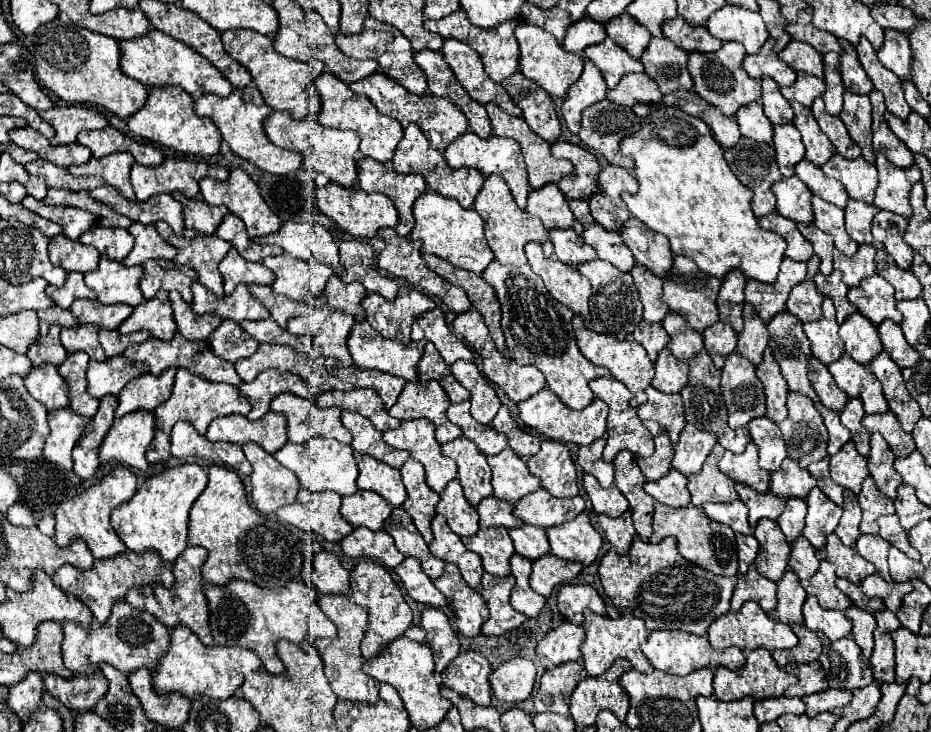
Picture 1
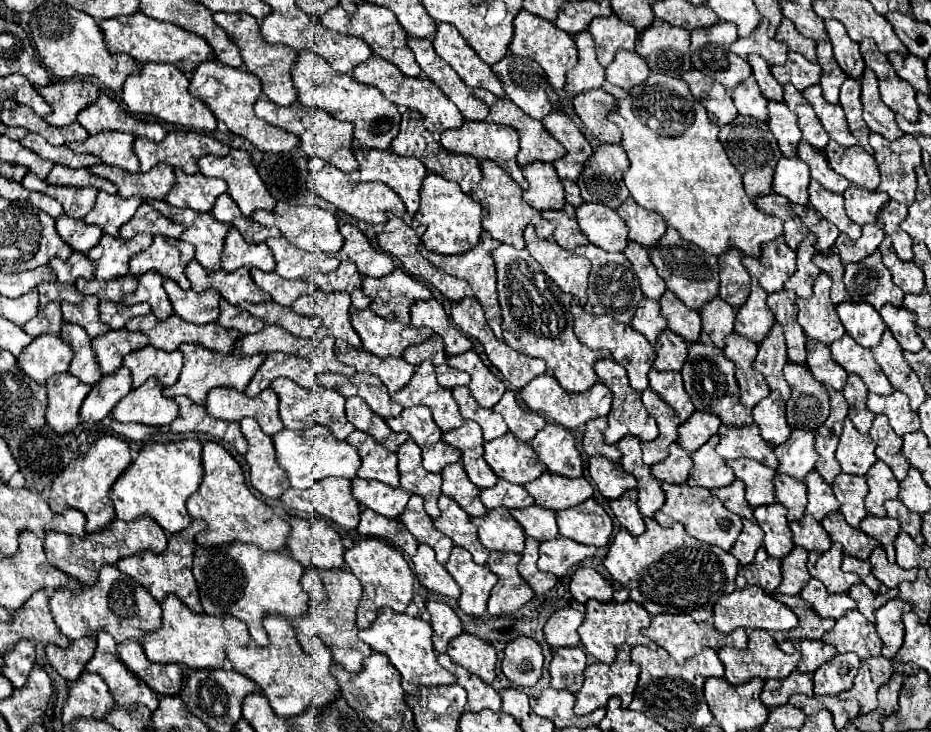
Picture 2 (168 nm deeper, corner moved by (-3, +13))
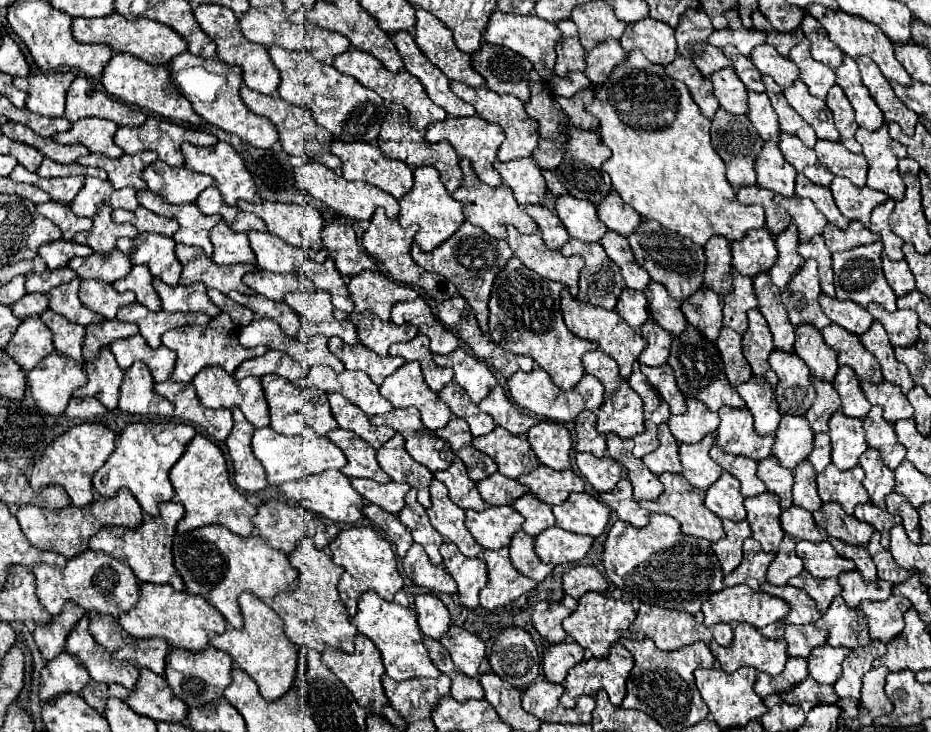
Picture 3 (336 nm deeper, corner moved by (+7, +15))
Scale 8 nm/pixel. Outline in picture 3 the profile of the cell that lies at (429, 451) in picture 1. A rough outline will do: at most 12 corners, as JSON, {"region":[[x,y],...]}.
{"region":[[416,408],[372,416],[406,440],[406,452],[430,472],[454,460],[450,444],[422,424]]}

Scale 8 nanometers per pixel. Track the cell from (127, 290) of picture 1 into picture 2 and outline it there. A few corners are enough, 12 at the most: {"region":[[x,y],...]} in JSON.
{"region":[[104,234],[86,256],[96,280],[128,274],[132,254],[152,244],[150,234],[124,242]]}

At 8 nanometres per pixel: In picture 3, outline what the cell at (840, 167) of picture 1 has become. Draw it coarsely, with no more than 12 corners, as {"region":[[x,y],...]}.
{"region":[[818,140],[814,152],[832,174],[846,176],[860,188],[868,164],[840,142]]}

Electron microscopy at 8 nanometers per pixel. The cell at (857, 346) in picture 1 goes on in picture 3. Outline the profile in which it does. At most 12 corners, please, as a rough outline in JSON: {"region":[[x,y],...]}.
{"region":[[820,294],[824,314],[852,334],[870,328],[872,316],[852,300]]}

